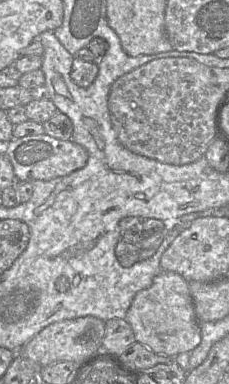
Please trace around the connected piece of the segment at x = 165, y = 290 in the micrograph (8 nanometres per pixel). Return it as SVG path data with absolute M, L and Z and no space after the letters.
M163 271L153 279L151 287L139 291L126 314L135 340L151 351L175 357L180 353L190 353L201 342L200 323L196 317L189 282L181 275Z

